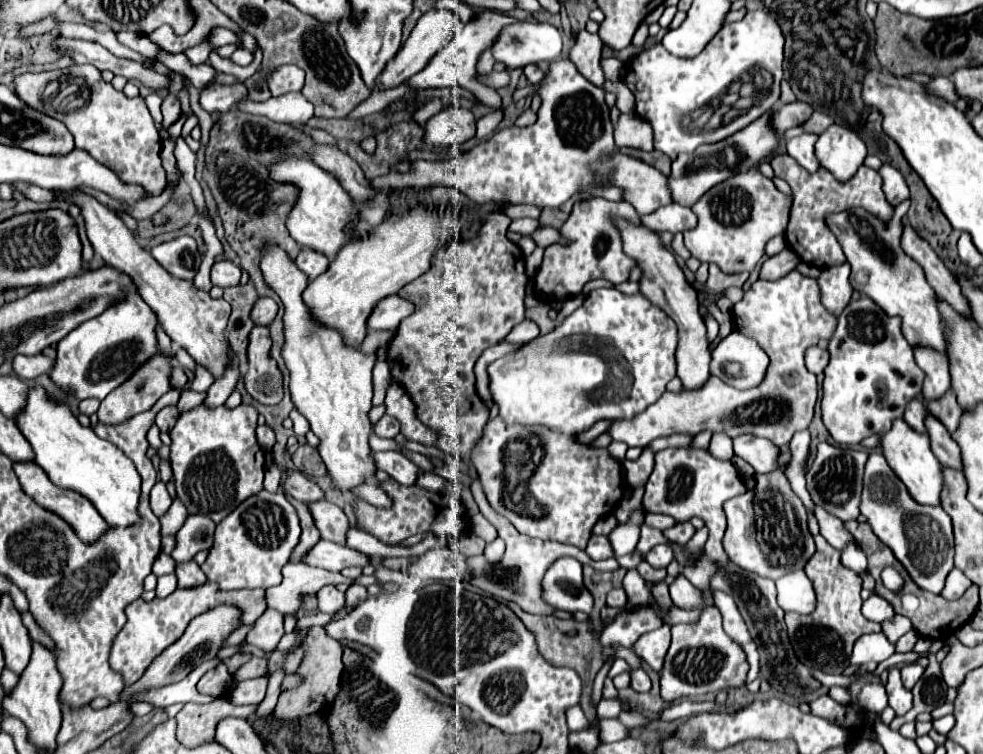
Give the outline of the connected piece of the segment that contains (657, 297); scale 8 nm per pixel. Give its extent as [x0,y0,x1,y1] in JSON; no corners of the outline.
[619,222,711,390]

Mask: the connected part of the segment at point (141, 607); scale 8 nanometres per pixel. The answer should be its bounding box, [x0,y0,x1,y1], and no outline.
[109,582,265,684]

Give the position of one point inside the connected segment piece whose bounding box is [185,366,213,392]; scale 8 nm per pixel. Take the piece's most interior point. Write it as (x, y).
(202, 380)

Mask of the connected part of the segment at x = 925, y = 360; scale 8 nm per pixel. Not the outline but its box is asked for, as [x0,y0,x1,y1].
[915,350,951,402]

